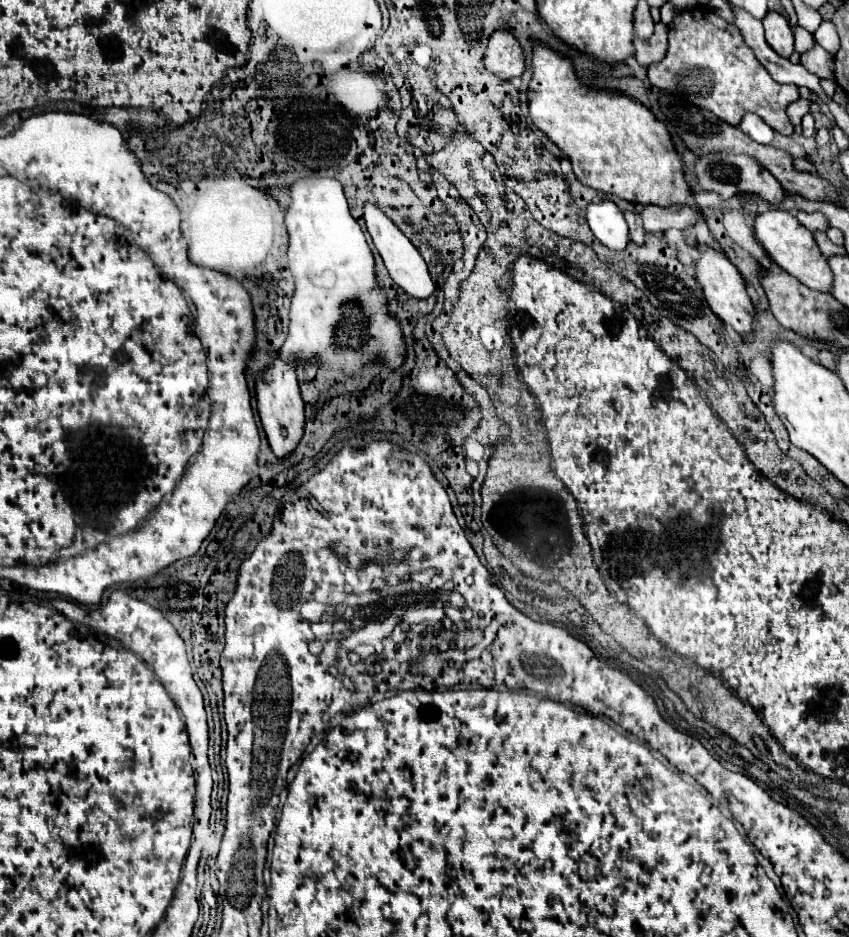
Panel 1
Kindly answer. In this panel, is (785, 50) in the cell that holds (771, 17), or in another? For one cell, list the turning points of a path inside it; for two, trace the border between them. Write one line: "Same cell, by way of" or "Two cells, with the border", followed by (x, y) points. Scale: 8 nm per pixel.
Same cell, by way of (786, 36)

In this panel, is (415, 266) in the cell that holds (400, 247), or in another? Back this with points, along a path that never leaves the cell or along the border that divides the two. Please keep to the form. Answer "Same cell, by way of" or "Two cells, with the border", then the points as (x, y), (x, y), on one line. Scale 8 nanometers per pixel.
Same cell, by way of (406, 257)

